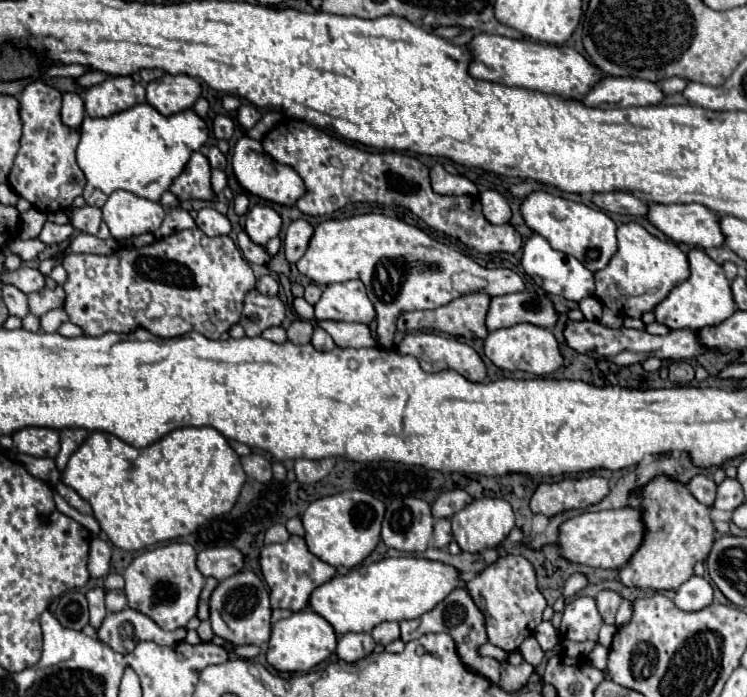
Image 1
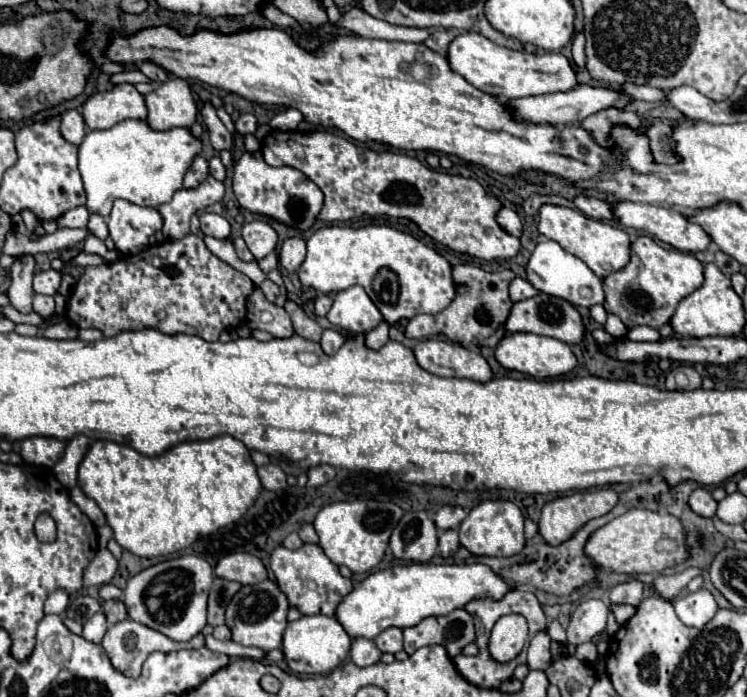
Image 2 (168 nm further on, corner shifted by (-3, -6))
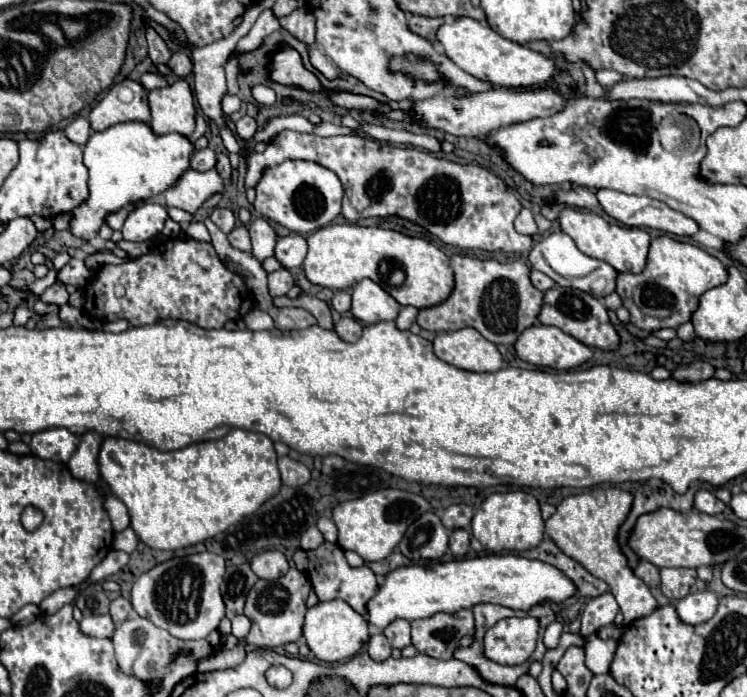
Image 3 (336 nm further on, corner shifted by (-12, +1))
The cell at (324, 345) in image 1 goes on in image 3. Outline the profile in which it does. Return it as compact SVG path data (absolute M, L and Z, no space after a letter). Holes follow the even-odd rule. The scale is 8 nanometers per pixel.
M342 316L340 322L334 326L334 330L346 342L356 342L362 336L362 324L352 316Z

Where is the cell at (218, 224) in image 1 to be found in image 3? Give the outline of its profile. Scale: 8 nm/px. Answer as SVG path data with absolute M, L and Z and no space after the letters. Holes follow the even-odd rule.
M216 208L210 218L224 234L228 234L236 226L236 218L234 218L232 210L228 210L228 208Z

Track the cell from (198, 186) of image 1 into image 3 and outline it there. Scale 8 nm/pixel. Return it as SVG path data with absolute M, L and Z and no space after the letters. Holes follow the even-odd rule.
M204 148L204 150L196 150L190 158L190 166L194 170L200 170L200 172L206 172L206 170L212 170L216 166L216 154L210 150L210 148Z

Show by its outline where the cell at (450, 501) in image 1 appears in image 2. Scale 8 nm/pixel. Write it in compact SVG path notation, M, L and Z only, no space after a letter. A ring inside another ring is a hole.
M445 505L437 511L435 515L435 525L439 527L439 531L445 531L445 529L457 529L459 523L467 517L467 511L459 505L451 507L451 505Z

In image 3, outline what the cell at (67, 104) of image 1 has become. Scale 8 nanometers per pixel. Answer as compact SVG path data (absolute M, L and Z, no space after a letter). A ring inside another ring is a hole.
M76 116L66 128L64 128L64 134L68 136L68 140L72 140L74 144L78 144L78 146L84 146L86 142L88 142L88 138L90 138L90 124L88 124L88 120L86 118L82 118L82 116Z

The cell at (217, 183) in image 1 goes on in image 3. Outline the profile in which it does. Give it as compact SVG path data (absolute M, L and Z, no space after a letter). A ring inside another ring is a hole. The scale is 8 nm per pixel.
M190 168L176 180L172 188L164 192L164 196L166 196L166 206L176 206L194 214L204 204L206 198L222 190L224 190L224 184L216 170L196 172Z

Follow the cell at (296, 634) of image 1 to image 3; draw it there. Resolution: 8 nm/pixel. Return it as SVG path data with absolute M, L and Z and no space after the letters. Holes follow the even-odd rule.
M328 600L312 606L306 612L306 622L304 622L304 638L310 646L310 652L322 660L322 662L338 662L352 658L358 654L370 634L368 634L368 622L362 614L358 614L350 604L344 604L344 600Z

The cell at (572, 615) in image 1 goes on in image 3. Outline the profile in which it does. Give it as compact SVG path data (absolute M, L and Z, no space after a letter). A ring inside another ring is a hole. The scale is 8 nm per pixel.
M610 592L592 598L582 612L582 636L594 634L600 626L612 624L618 610L620 610L620 606Z

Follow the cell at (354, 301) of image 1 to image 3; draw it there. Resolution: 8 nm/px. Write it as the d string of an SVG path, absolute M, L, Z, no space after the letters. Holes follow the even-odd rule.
M368 278L354 286L352 314L364 324L396 320L400 308L402 306L388 292L384 292L384 288Z

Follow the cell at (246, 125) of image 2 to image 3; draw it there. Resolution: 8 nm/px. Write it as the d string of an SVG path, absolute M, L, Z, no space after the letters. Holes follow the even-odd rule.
M244 116L244 118L240 118L236 122L236 134L238 134L238 138L248 140L248 138L252 138L254 132L256 132L256 120L252 116Z

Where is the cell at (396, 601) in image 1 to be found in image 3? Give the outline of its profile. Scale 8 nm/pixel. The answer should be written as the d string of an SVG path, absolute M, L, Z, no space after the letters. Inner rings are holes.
M490 554L482 558L460 558L450 562L422 562L402 566L390 572L378 594L368 602L368 620L378 628L386 628L392 620L418 620L438 612L454 614L482 602L500 604L512 610L530 610L544 602L564 602L576 594L576 584L552 564L530 560L516 554Z

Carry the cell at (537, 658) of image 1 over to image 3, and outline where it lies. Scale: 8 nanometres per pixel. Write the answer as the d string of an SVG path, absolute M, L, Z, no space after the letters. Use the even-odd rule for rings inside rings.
M552 622L546 628L546 632L544 632L544 644L546 644L546 648L556 648L558 640L560 640L560 634L562 634L562 624L560 622Z

